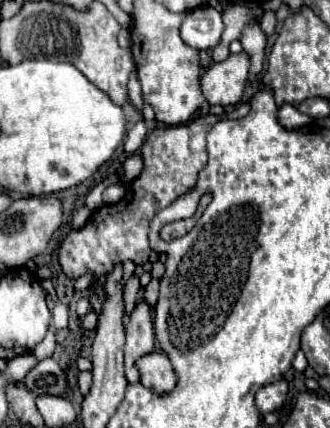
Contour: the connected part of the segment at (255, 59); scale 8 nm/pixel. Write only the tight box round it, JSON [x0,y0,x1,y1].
[241,23,267,83]

